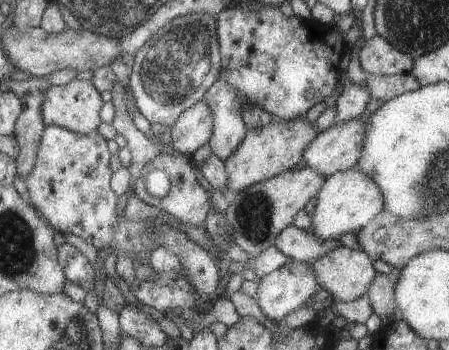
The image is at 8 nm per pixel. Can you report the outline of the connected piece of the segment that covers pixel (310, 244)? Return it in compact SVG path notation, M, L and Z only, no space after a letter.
M292 224L279 232L273 245L288 258L310 263L330 252L335 246L339 246L340 243L336 239L321 241L312 231L296 228Z

